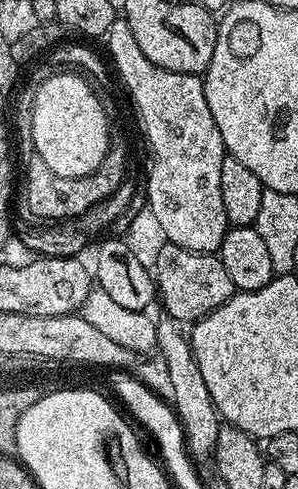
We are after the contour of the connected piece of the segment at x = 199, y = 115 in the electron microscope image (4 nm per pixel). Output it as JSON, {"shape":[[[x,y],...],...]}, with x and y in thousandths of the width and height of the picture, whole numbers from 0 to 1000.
{"shape":[[[386,37],[362,53],[349,88],[352,112],[396,125],[383,141],[409,143],[450,188],[517,294],[517,358],[483,368],[487,415],[523,438],[567,497],[648,515],[728,517],[765,464],[752,405],[738,405],[738,331],[765,313],[685,200],[681,157],[648,147],[550,143],[497,127],[416,37]]]}

